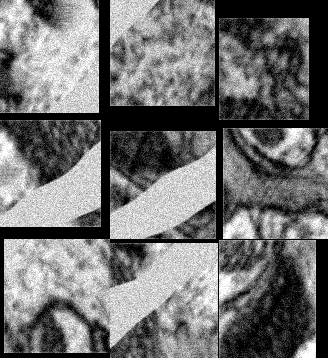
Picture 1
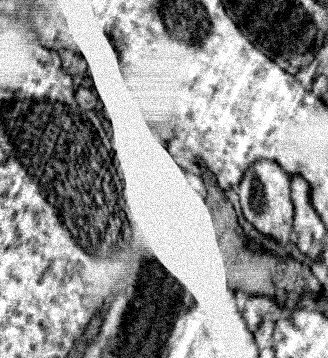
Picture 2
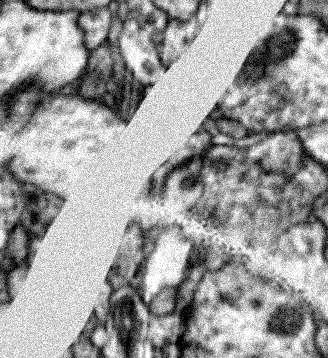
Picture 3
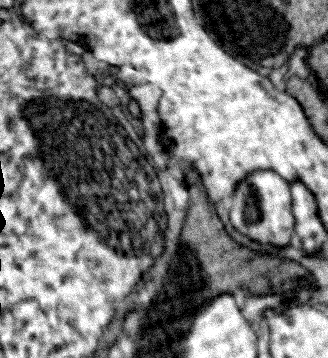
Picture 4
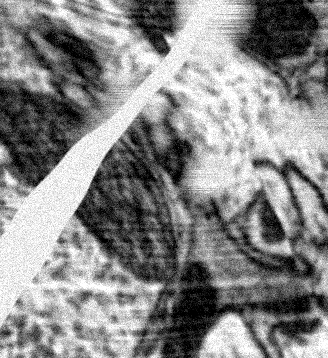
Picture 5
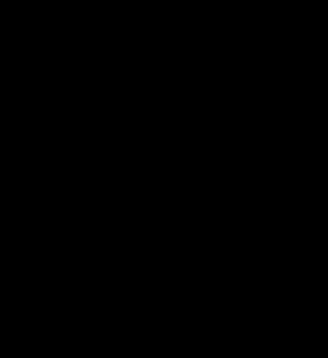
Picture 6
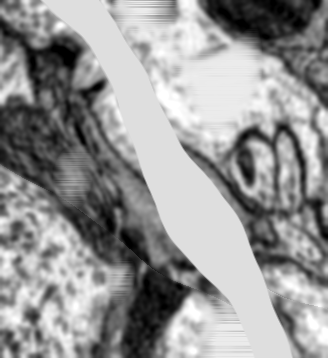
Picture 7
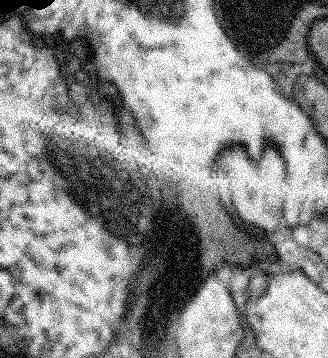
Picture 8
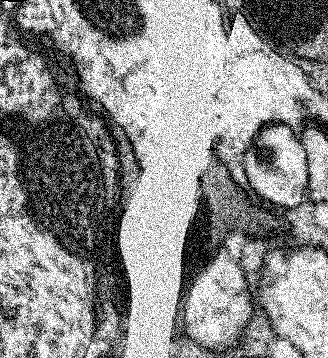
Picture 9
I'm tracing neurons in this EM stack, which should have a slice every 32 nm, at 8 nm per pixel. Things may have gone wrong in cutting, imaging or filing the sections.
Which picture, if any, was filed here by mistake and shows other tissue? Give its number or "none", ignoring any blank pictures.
3

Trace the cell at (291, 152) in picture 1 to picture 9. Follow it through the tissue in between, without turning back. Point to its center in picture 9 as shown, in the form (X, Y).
(277, 167)

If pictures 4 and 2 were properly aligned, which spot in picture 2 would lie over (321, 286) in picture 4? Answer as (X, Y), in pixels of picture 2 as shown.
(321, 283)

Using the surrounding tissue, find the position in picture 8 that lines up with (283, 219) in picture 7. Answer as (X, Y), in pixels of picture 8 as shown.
(288, 239)

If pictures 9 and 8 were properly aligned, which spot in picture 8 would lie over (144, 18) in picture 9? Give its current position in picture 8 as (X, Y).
(184, 4)

